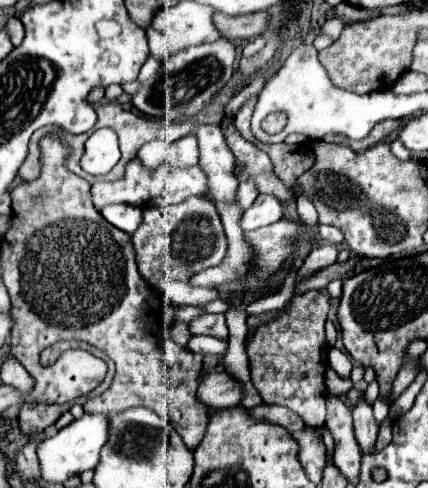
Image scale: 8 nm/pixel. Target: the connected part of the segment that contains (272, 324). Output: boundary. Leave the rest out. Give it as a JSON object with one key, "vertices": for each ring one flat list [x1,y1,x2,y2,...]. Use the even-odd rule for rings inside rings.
{"vertices":[[304,294,294,296,286,308,282,308,280,316,260,324,252,336,246,338,246,354,248,354,248,368,252,376,254,388,260,392,266,404,278,404,294,410,308,426,324,424,326,418,326,384,324,372,328,366,328,346,324,338,324,318,304,314]]}

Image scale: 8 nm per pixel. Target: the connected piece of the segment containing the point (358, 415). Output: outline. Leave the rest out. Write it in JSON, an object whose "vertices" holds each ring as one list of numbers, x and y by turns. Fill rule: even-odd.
{"vertices":[[362,396,358,400,358,404,354,406,354,434,356,434,356,440,362,448,362,452,372,452,374,448,374,442,376,442,376,436,378,436,378,422,374,420,374,414,372,414,372,404,368,404,368,400]]}

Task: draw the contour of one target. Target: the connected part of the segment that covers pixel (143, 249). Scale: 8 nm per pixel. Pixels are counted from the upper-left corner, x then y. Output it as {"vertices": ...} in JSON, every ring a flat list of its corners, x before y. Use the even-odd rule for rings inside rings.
{"vertices":[[190,196,176,206,146,208,140,228,132,234,132,242,140,274,150,282,158,280,162,274,180,282,190,282,194,274,220,264,228,246,220,216,214,204,204,196]]}

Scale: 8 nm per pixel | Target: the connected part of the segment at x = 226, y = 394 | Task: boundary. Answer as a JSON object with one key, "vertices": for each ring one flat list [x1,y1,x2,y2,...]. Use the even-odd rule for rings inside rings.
{"vertices":[[226,370,208,374,198,388,198,396,204,404,216,404,216,408,238,406,244,398,244,386]]}

